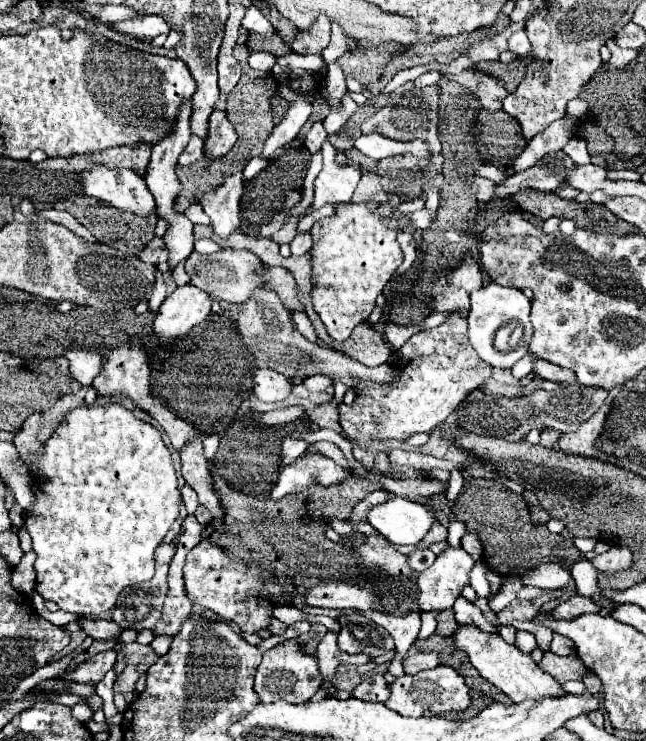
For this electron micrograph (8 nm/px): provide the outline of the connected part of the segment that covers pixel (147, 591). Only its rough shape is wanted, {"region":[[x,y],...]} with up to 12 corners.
{"region":[[177,546],[157,548],[155,576],[129,588],[113,622],[133,630],[157,624],[167,596],[167,572]]}

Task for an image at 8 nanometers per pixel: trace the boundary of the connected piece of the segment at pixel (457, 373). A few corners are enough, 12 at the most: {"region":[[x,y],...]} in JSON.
{"region":[[457,314],[339,406],[361,448],[435,430],[491,366]]}

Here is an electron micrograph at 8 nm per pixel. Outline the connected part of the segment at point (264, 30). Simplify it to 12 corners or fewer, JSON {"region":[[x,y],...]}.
{"region":[[257,6],[247,8],[241,26],[269,36],[269,22]]}

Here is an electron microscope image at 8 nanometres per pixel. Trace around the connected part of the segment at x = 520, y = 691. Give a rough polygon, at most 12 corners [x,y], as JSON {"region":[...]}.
{"region":[[457,624],[455,646],[515,704],[567,692],[497,632]]}

